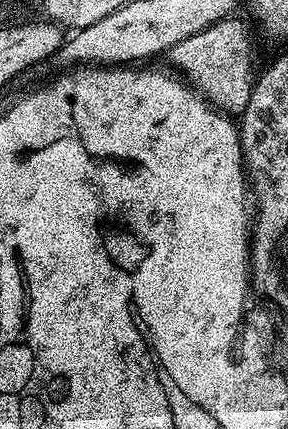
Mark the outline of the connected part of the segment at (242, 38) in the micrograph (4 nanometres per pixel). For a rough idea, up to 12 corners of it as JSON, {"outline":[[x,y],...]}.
{"outline":[[235,19],[165,53],[203,99],[243,113],[257,76],[252,25]]}

